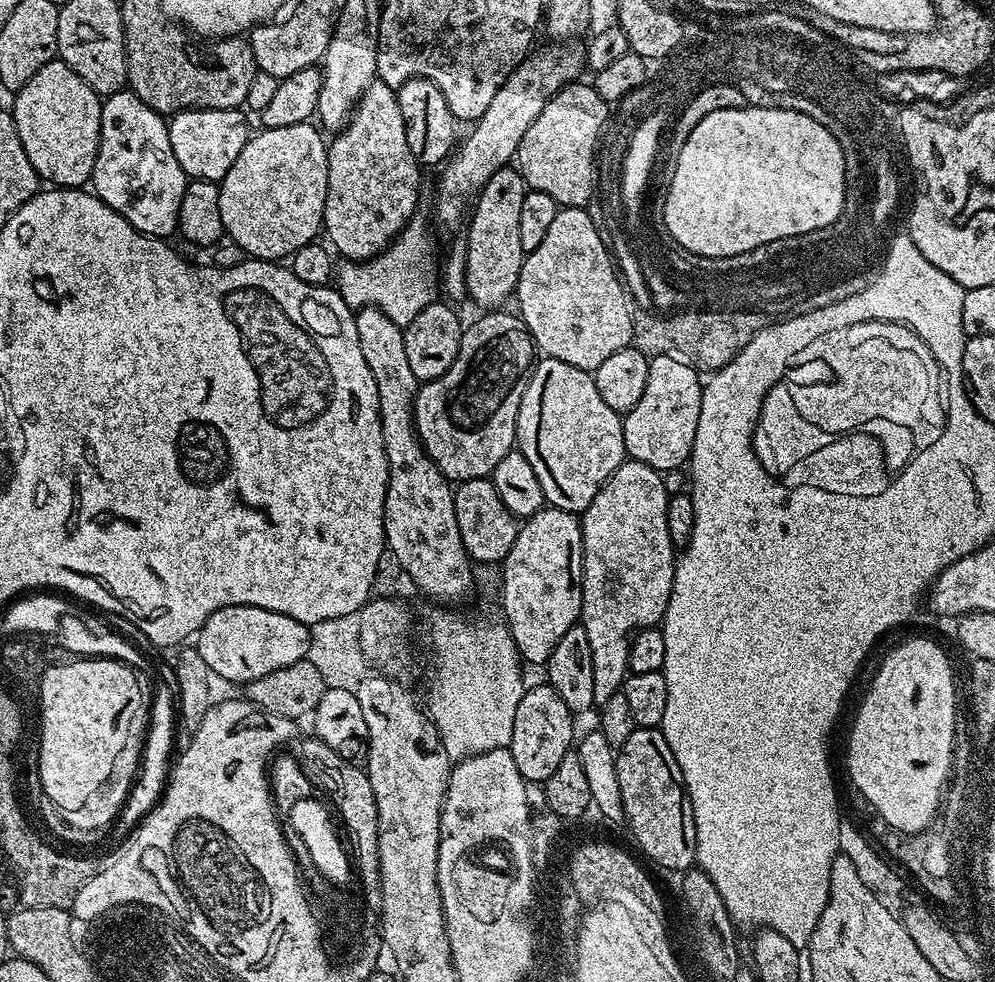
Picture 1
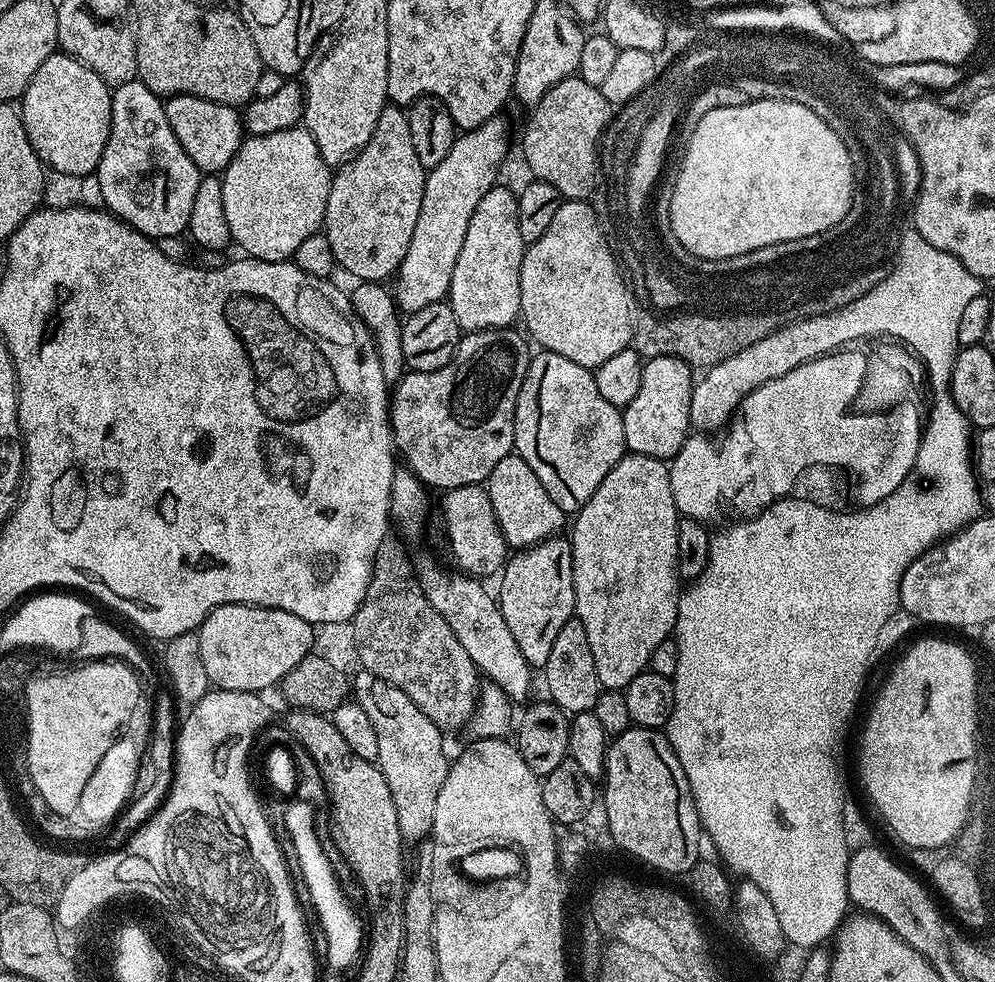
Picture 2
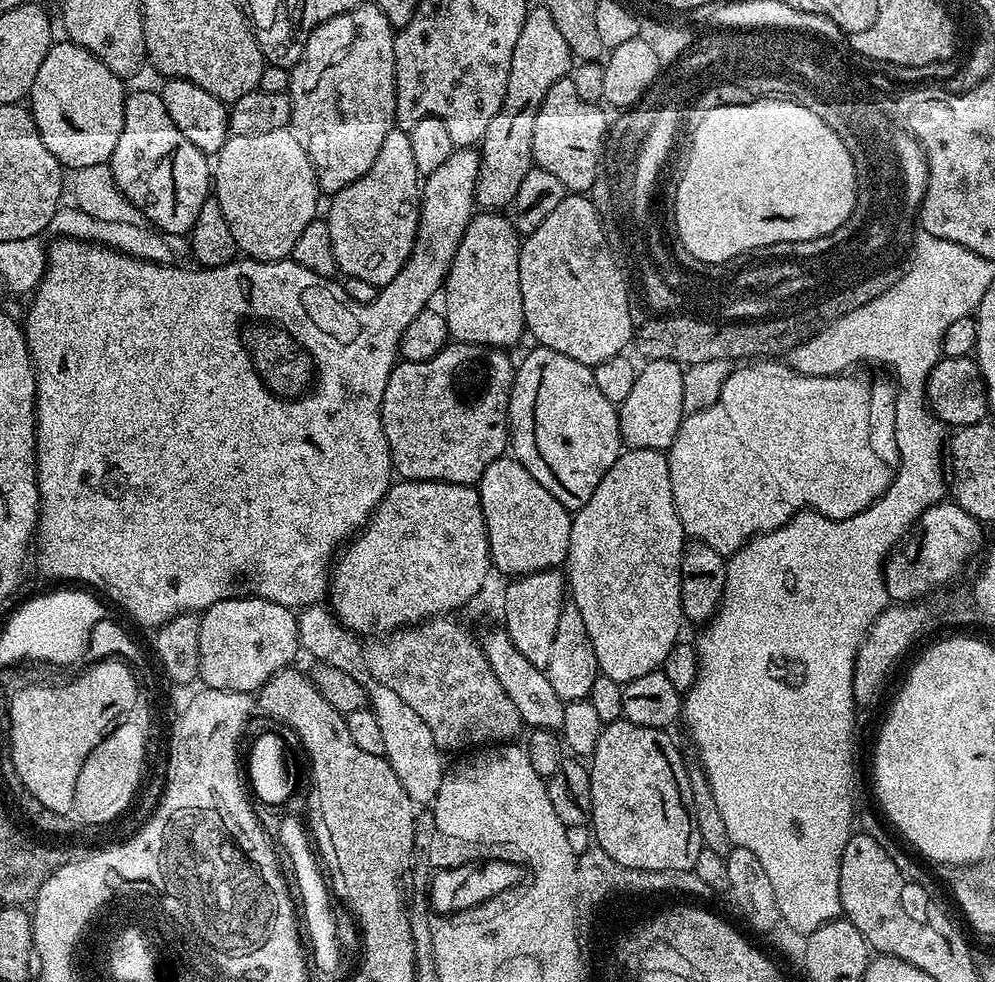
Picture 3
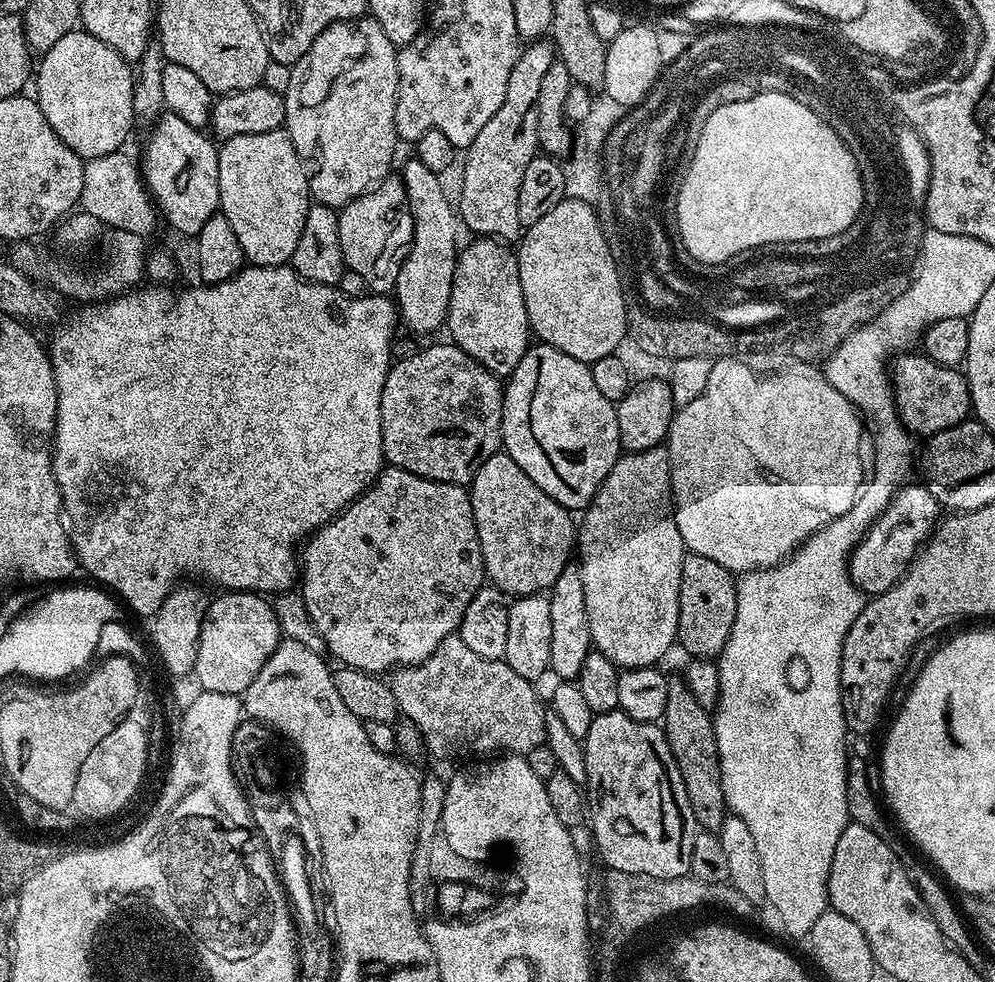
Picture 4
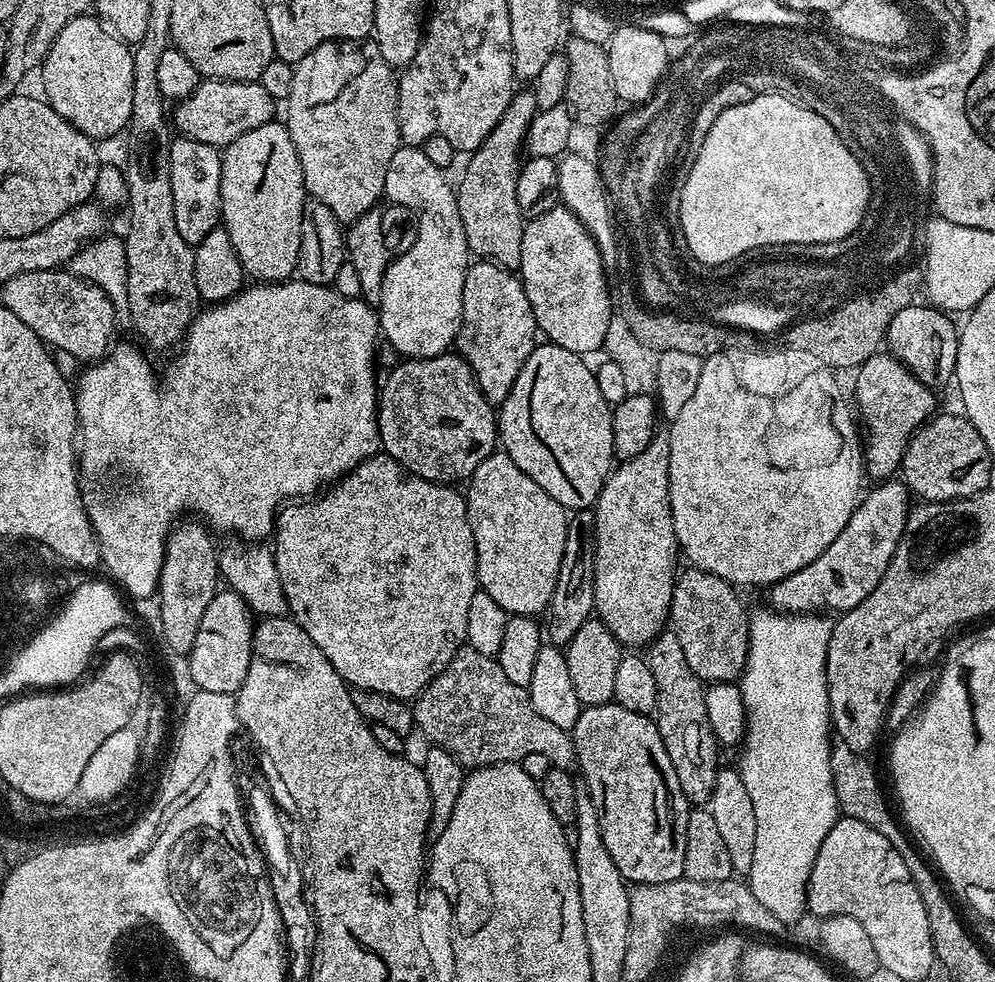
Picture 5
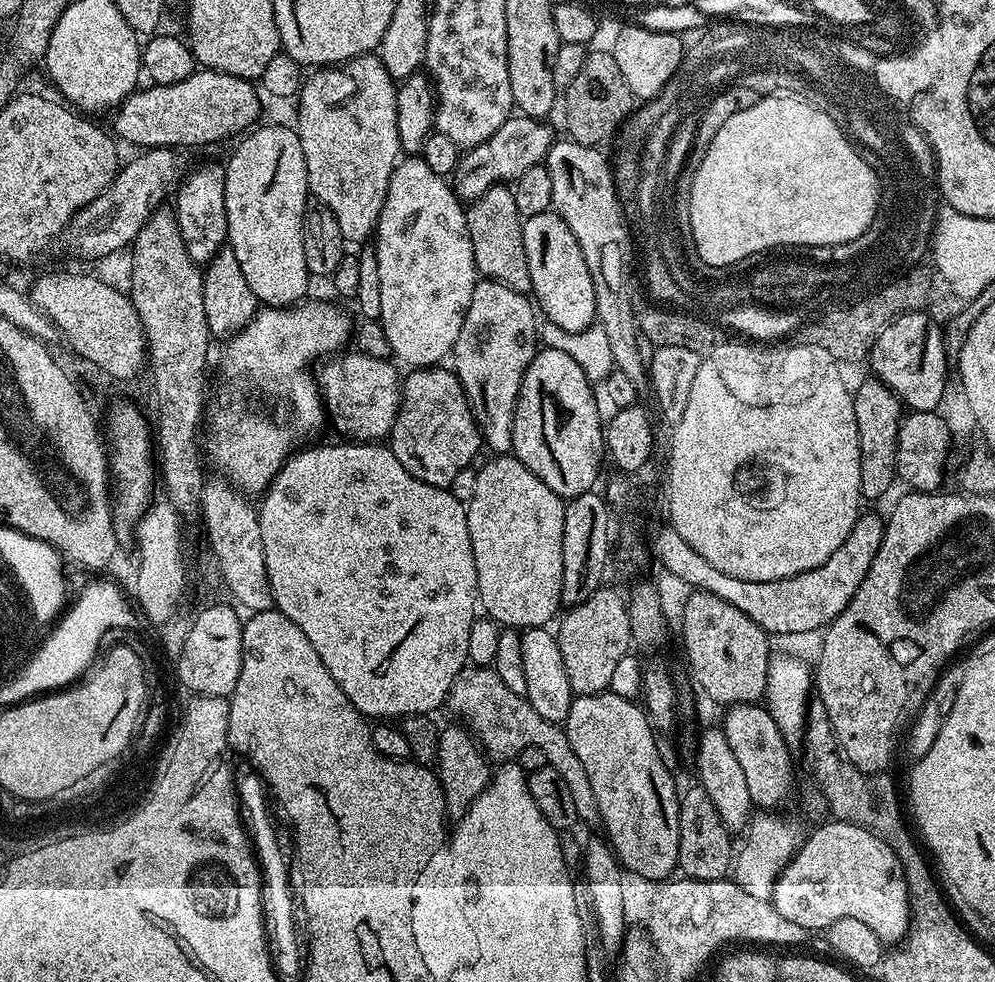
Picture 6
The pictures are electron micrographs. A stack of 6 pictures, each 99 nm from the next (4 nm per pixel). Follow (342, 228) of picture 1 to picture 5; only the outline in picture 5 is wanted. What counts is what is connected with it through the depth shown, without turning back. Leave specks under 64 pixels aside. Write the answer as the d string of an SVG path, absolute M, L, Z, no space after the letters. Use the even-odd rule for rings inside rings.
M380 206L372 208L346 228L346 260L354 266L354 270L358 270L358 278L362 278L363 299L369 302L379 301L383 278L392 260L410 250L416 241L415 231L410 230L414 214L409 208L392 206L389 212L383 212L382 209Z

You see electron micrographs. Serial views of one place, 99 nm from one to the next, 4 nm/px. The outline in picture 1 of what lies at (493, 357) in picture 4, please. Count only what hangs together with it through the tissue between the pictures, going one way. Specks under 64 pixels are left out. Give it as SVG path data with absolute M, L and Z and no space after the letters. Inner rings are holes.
M509 166L499 168L486 182L480 195L474 201L474 207L470 212L470 219L466 224L468 234L468 249L466 250L466 286L471 303L481 304L481 309L496 310L501 307L504 299L511 297L516 290L516 283L520 277L520 271L524 265L526 253L522 250L522 241L518 234L518 222L522 211L522 198L526 191L524 176L519 168Z

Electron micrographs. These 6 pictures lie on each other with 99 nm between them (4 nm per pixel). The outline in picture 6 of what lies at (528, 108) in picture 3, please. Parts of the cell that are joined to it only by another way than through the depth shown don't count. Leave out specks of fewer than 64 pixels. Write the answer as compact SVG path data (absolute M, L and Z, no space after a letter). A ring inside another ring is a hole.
M498 183L488 188L486 194L467 205L464 217L470 246L474 246L477 273L485 280L502 282L502 286L510 286L515 292L531 293L530 266L526 262L526 246L522 238L524 225L511 187Z

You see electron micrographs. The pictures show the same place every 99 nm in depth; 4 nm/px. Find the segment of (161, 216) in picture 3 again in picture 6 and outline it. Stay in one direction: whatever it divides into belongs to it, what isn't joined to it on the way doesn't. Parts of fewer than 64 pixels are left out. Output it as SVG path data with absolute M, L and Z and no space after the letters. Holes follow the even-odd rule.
M204 164L181 179L174 192L174 215L186 242L186 254L195 264L205 265L214 258L219 248L225 247L228 238L226 226L226 194L224 193L224 164Z

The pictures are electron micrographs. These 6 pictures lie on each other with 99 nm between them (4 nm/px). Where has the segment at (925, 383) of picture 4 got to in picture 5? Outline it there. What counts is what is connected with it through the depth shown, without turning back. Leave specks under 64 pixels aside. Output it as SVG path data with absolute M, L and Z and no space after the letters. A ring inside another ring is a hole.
M887 350L876 351L866 358L855 369L854 375L857 404L855 407L862 421L863 432L862 468L867 475L869 472L873 476L873 481L883 482L900 472L900 460L910 438L926 421L931 420L937 411L937 393L927 388L897 356Z

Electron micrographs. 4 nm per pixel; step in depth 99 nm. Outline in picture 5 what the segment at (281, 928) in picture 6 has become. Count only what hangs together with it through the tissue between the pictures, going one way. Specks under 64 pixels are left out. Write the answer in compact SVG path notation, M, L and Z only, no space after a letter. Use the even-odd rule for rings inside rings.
M252 788L246 792L246 819L252 830L252 839L260 849L264 863L270 869L278 888L278 904L282 909L282 924L286 929L286 952L289 957L307 957L310 952L310 912L305 907L306 900L300 897L300 891L305 891L306 876L300 873L300 864L292 857L292 844L288 841L288 832L280 821L280 812L272 801L272 796L264 788ZM276 875L276 876L275 876ZM277 880L277 881L276 881ZM304 904L304 908L303 908Z

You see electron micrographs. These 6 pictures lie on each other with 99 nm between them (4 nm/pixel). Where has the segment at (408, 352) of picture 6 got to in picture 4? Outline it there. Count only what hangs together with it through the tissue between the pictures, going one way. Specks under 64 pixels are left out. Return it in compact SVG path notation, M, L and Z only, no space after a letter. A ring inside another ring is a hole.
M409 158L404 164L402 171L404 189L408 199L408 208L412 212L414 222L414 234L412 235L412 246L408 249L408 257L400 267L398 282L394 289L394 300L401 320L414 332L426 334L434 331L447 321L449 308L450 290L453 286L453 272L456 269L456 257L458 255L458 243L456 244L456 224L458 228L458 212L448 201L444 193L444 184L441 177L434 170L424 166L420 160Z

